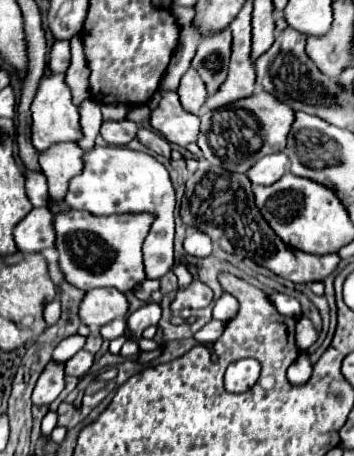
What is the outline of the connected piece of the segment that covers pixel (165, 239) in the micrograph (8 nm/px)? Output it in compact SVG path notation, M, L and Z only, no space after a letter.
M95 147L91 153L85 153L83 173L71 179L65 203L71 209L85 209L93 215L119 215L135 211L153 213L157 219L143 243L147 279L159 279L173 267L175 189L167 169L155 157L125 147Z

